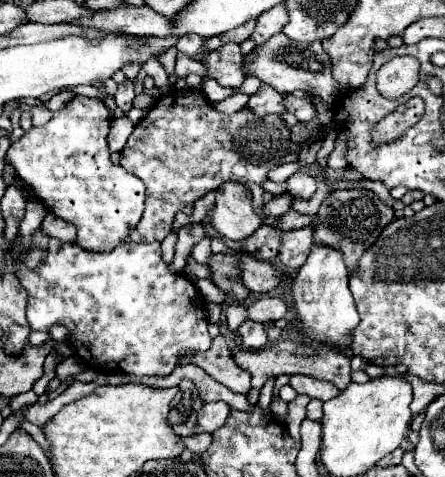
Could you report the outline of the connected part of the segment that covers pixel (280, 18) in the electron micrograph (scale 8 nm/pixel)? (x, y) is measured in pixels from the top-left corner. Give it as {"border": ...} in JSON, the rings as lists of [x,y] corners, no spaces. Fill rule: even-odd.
{"border":[[[286,4],[274,6],[272,10],[260,14],[260,18],[256,20],[256,30],[252,32],[252,40],[256,40],[258,44],[264,44],[268,38],[272,38],[274,34],[282,32],[284,24],[288,22],[288,8]]]}

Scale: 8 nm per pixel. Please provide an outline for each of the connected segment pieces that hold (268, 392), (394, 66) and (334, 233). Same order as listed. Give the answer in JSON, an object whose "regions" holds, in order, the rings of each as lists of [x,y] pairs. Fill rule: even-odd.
{"regions":[[[[268,380],[266,386],[262,386],[262,390],[260,390],[258,406],[264,408],[264,410],[270,410],[270,402],[272,402],[272,386],[274,386],[274,380]]],[[[412,56],[392,58],[386,62],[376,76],[376,86],[382,96],[398,98],[406,94],[418,82],[418,62]]],[[[336,190],[322,202],[322,206],[318,210],[318,220],[312,226],[316,228],[316,244],[324,242],[324,246],[336,246],[336,250],[340,250],[344,254],[344,262],[346,262],[348,270],[352,272],[358,266],[360,254],[368,246],[372,246],[372,242],[376,242],[382,228],[388,226],[392,220],[394,220],[394,208],[384,204],[372,190]]]]}

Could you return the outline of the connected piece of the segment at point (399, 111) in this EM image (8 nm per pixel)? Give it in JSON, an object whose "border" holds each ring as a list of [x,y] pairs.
{"border":[[[414,96],[408,102],[396,106],[396,110],[388,116],[384,116],[372,130],[372,144],[380,146],[386,142],[392,142],[394,138],[400,138],[410,126],[414,126],[424,114],[424,100]]]}

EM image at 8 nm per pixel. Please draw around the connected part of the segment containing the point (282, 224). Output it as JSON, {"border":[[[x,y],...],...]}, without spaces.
{"border":[[[291,206],[288,211],[281,217],[280,221],[273,226],[280,228],[283,232],[287,232],[290,230],[300,229],[311,224],[314,218],[315,216],[299,214]]]}

